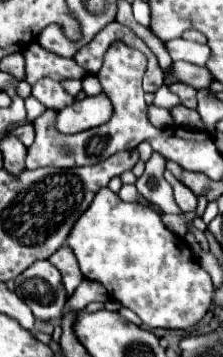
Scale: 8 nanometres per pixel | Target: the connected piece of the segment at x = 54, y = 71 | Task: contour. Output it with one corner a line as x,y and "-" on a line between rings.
37,42
29,44
29,48
25,50
25,58
27,58
25,82
29,82
31,86
43,76
49,76
53,80
67,80
67,78
83,80
87,76
85,68
81,68
73,58
63,58
55,52
49,52

